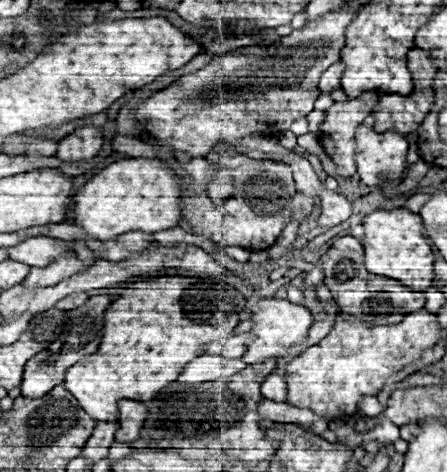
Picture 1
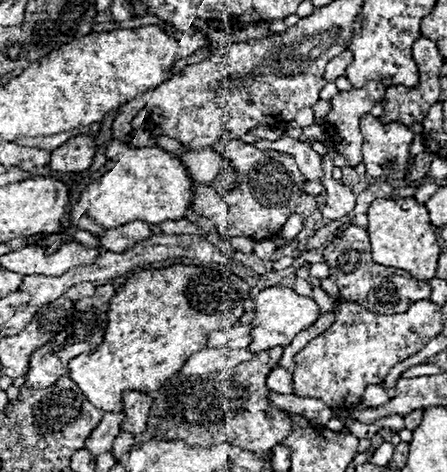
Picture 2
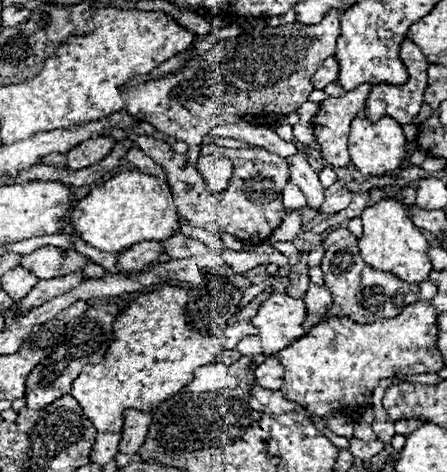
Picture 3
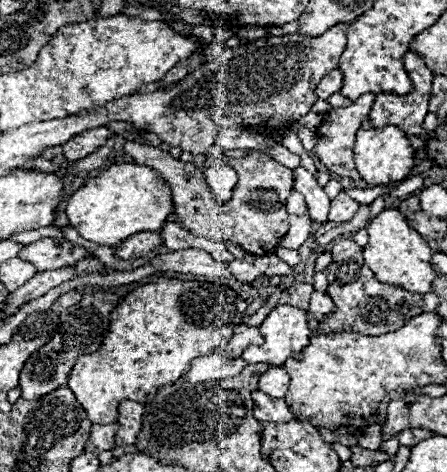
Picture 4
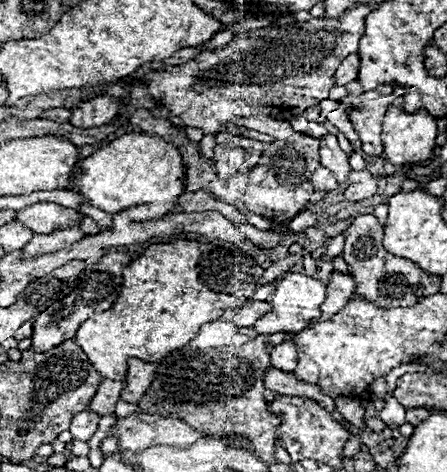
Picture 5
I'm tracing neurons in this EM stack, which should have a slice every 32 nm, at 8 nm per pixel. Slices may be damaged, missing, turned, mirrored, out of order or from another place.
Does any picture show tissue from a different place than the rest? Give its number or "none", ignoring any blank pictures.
none

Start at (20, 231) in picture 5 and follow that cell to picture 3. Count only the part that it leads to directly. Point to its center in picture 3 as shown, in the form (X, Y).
(18, 282)

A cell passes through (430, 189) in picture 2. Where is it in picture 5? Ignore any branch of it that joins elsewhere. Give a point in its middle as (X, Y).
(437, 188)

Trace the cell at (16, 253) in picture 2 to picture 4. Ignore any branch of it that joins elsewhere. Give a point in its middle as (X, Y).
(49, 253)

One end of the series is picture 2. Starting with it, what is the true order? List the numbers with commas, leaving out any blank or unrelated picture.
2, 1, 5, 3, 4

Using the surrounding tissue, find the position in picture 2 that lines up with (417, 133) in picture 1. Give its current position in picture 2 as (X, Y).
(422, 124)

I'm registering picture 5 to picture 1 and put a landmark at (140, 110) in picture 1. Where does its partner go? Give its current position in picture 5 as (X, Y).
(155, 84)

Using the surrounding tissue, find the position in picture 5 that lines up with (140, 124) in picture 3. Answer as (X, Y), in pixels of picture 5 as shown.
(158, 107)

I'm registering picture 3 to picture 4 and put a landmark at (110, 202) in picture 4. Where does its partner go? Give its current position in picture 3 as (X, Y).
(115, 211)

